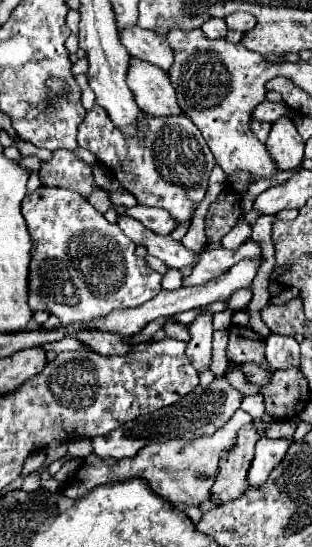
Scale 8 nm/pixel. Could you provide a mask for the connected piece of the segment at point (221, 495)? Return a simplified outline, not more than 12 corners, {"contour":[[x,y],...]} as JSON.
{"contour":[[253,424],[239,430],[233,448],[219,460],[213,496],[221,504],[247,488],[255,444]]}

